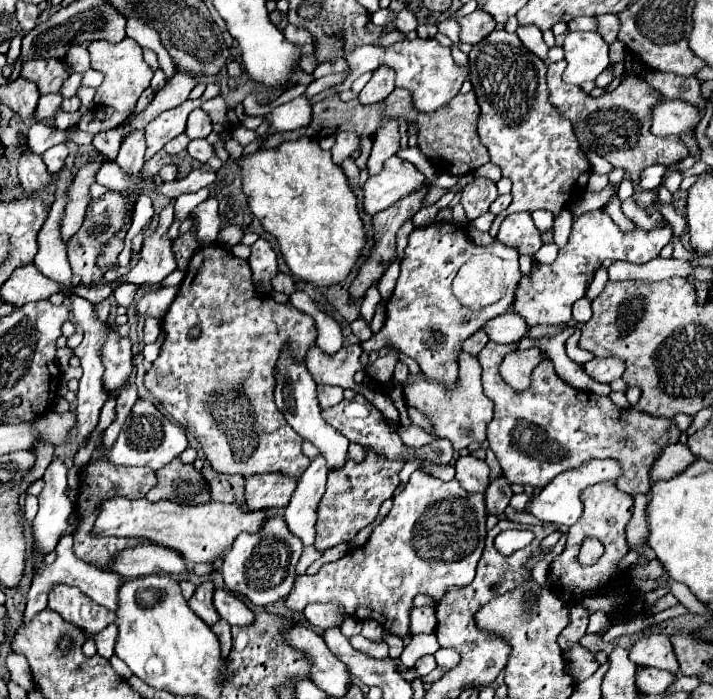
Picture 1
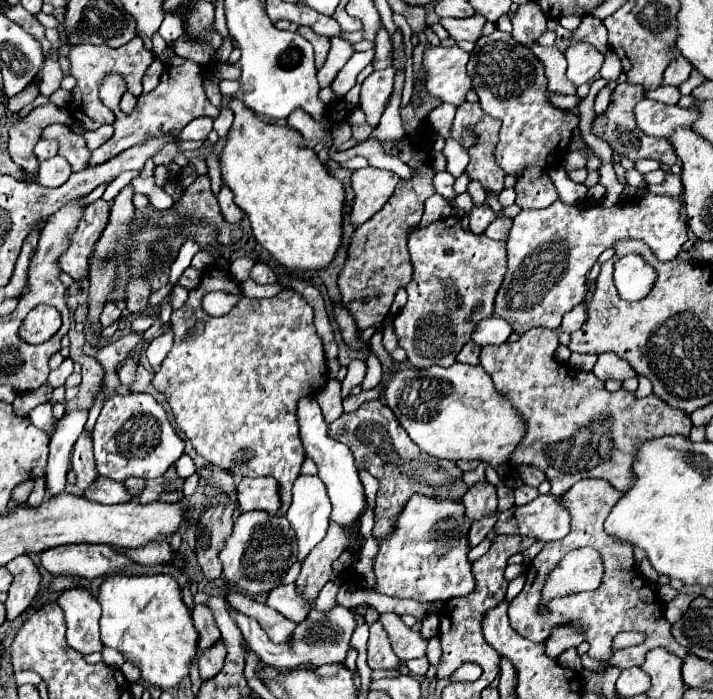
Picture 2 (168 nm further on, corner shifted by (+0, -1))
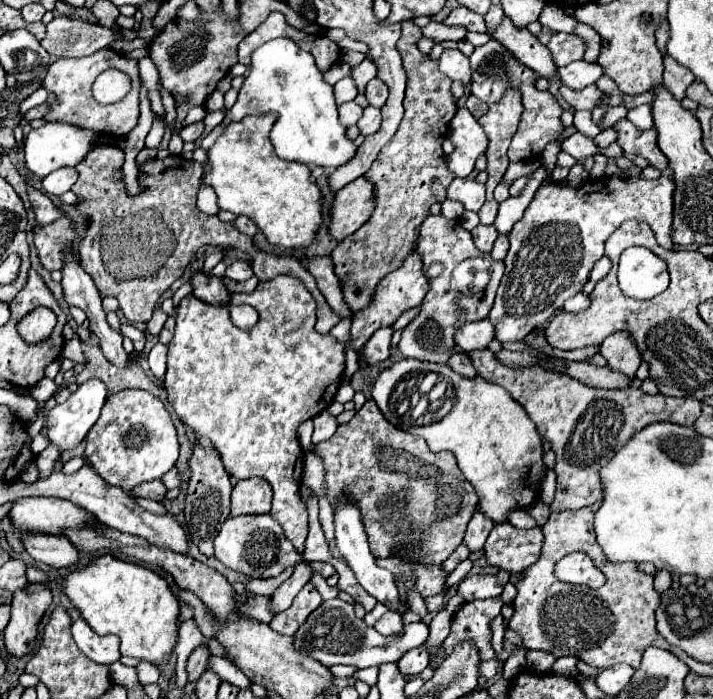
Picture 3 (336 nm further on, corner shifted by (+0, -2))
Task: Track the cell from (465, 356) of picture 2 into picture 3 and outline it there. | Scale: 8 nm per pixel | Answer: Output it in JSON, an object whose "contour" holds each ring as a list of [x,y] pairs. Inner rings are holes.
{"contour":[[[463,351],[451,355],[449,367],[453,367],[453,371],[457,371],[457,373],[461,373],[461,375],[465,375],[465,377],[475,377],[475,375],[477,375],[477,371],[475,371],[469,355],[463,353]]]}

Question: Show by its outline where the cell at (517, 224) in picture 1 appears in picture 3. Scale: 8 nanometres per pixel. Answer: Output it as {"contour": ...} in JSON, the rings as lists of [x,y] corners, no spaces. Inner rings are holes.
{"contour":[[[667,175],[655,181],[639,179],[635,183],[615,177],[613,193],[607,193],[605,187],[607,187],[607,179],[587,179],[581,187],[561,187],[559,183],[557,185],[547,183],[535,193],[533,201],[525,209],[525,215],[513,225],[513,231],[509,237],[511,249],[505,257],[509,259],[509,263],[505,261],[507,269],[497,289],[495,305],[489,313],[489,321],[497,325],[499,341],[503,343],[523,341],[533,329],[545,327],[569,297],[581,293],[585,281],[589,279],[589,271],[603,255],[603,245],[607,237],[623,221],[629,221],[629,219],[645,221],[655,233],[657,243],[665,249],[673,249],[673,191],[675,191],[675,185]]]}

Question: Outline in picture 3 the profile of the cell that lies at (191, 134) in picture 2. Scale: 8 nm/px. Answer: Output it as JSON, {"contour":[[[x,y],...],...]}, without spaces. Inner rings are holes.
{"contour":[[[199,121],[199,123],[193,123],[193,125],[187,125],[185,129],[181,129],[181,139],[183,141],[197,141],[205,131],[205,123]]]}

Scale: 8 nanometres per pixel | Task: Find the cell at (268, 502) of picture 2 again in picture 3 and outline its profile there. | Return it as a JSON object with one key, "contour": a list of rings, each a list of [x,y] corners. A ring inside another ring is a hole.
{"contour":[[[243,479],[237,481],[233,495],[231,495],[231,515],[257,515],[257,513],[269,513],[271,509],[273,491],[271,485],[261,479]]]}

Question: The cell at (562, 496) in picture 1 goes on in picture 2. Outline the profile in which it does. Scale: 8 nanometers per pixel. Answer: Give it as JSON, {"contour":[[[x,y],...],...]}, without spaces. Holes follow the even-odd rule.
{"contour":[[[551,494],[537,496],[525,506],[513,506],[501,512],[493,532],[507,536],[531,536],[537,542],[553,542],[569,534],[569,512],[561,506],[561,498]]]}

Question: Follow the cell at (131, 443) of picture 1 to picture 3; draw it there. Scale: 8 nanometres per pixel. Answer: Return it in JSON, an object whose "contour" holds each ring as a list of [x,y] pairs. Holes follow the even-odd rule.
{"contour":[[[123,389],[109,395],[87,439],[87,461],[109,485],[117,485],[123,491],[131,491],[145,481],[161,479],[179,457],[177,431],[169,413],[157,397],[143,389]]]}

